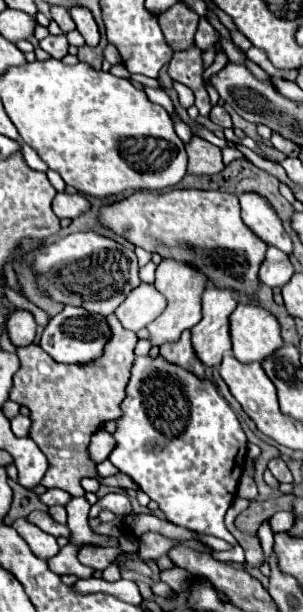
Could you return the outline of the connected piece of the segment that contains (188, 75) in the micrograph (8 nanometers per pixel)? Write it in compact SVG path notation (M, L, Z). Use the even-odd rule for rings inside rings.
M193 45L185 51L177 51L169 63L169 75L175 81L187 85L195 93L195 107L203 117L209 117L211 111L211 101L203 83L203 65L205 69L213 65L215 51L217 51L215 47L203 51L203 59L201 59L201 49Z

